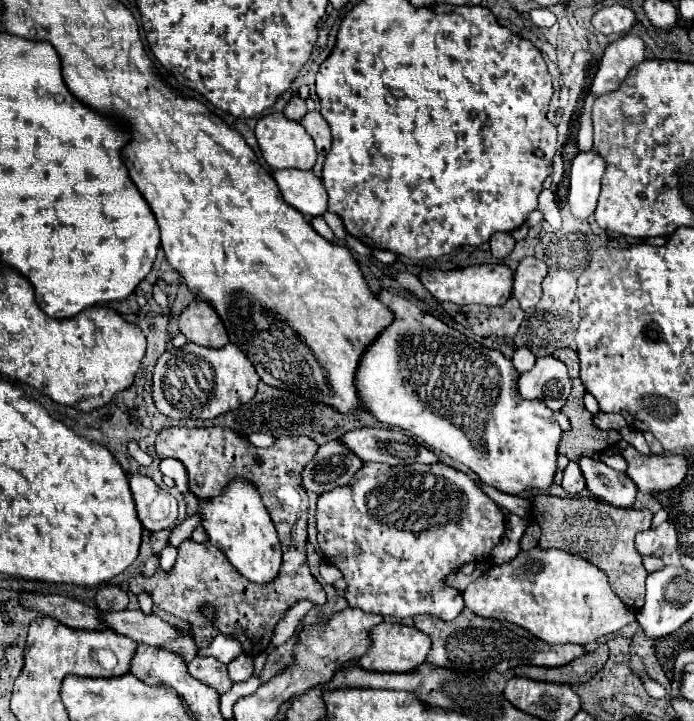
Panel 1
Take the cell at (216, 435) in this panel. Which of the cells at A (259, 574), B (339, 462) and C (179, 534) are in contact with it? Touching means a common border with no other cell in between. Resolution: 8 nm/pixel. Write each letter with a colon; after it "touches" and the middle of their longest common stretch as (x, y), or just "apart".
A: touches (271, 521)
B: touches (303, 470)
C: touches (183, 541)

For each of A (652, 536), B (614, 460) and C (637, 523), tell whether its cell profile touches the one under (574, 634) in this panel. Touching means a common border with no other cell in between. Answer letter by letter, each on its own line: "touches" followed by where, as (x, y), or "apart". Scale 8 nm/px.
A: apart
B: apart
C: touches (593, 565)

